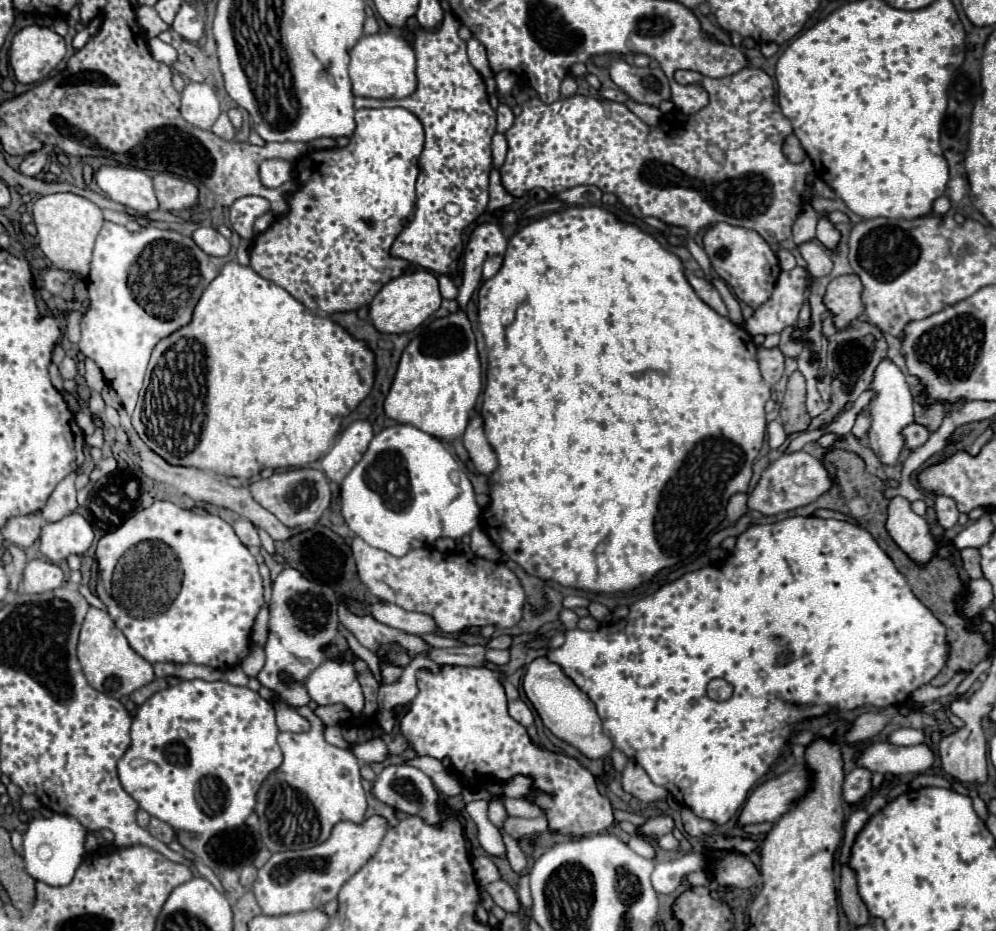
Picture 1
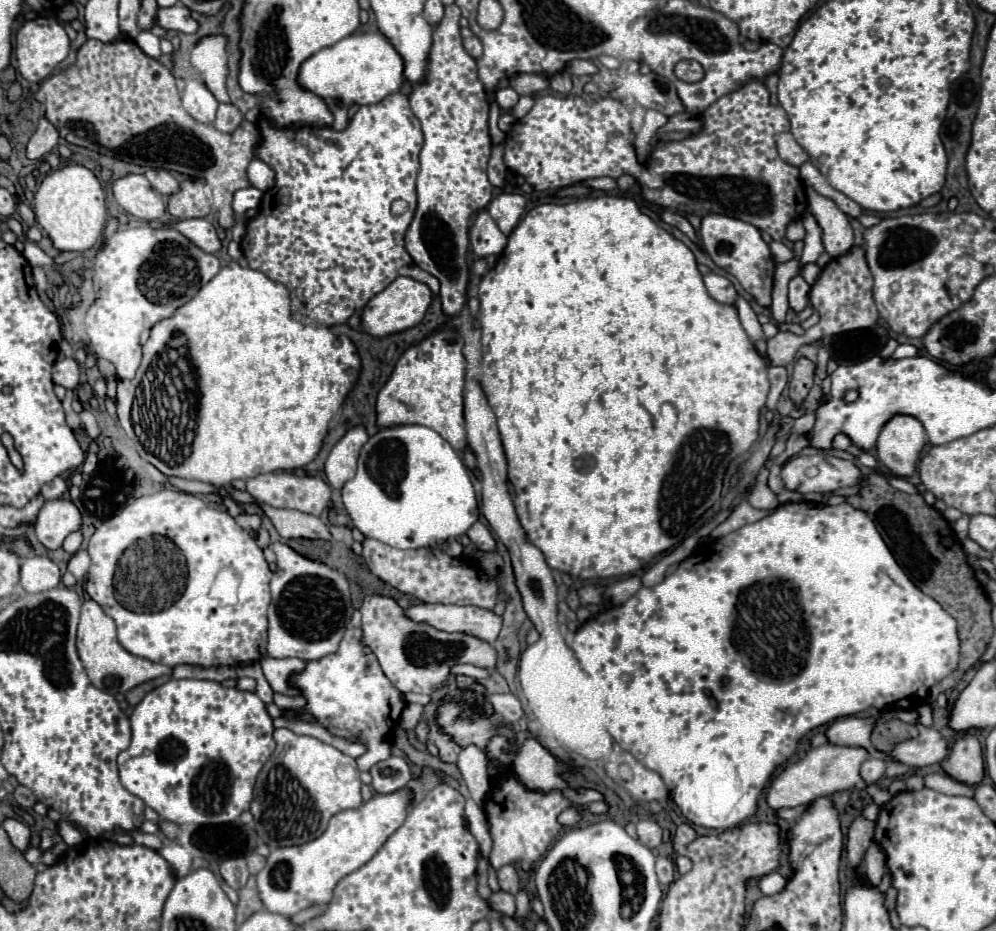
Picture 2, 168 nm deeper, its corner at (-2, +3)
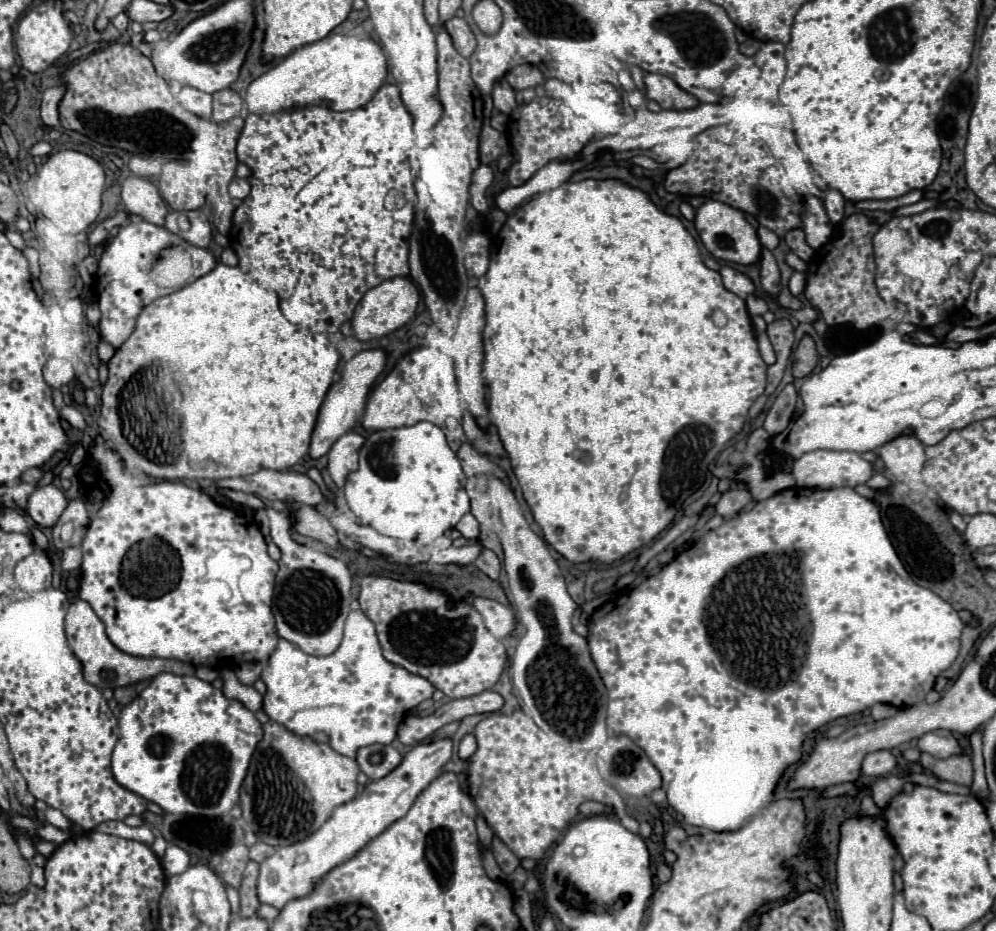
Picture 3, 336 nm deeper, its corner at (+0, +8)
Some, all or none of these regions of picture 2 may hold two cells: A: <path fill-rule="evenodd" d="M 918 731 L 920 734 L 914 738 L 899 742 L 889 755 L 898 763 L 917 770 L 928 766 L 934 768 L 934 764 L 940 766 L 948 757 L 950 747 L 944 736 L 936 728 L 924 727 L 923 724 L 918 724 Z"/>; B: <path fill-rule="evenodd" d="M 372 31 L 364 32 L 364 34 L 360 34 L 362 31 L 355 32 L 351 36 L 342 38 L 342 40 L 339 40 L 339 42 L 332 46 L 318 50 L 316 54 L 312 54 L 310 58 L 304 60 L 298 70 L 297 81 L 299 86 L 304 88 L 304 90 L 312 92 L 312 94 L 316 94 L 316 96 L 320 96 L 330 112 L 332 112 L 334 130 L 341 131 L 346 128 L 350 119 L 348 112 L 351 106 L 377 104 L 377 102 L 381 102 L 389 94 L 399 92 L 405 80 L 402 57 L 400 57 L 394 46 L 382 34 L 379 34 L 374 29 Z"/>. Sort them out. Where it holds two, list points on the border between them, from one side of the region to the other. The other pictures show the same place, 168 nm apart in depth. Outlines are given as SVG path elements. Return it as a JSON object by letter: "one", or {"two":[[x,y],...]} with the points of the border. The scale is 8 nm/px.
{"A":"one","B":"one"}

